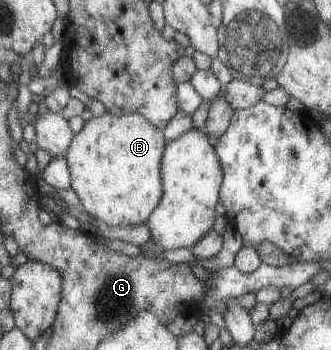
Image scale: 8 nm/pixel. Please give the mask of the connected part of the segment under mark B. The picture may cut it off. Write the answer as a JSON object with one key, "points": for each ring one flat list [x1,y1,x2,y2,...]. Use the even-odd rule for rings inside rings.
{"points":[[105,112,93,117,77,132,65,154,70,170,70,187,77,194,81,206,98,221,113,227,135,226,148,220,163,196,160,166,165,138,160,128,153,126,142,113,123,116]]}

